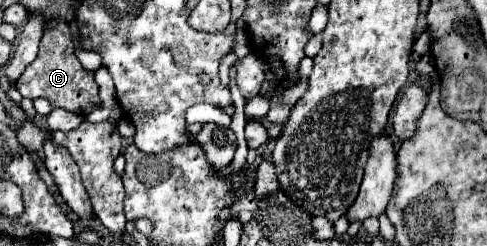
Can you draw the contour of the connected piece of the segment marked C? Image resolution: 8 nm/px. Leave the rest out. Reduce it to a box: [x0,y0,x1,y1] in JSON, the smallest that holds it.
[17,24,101,118]

